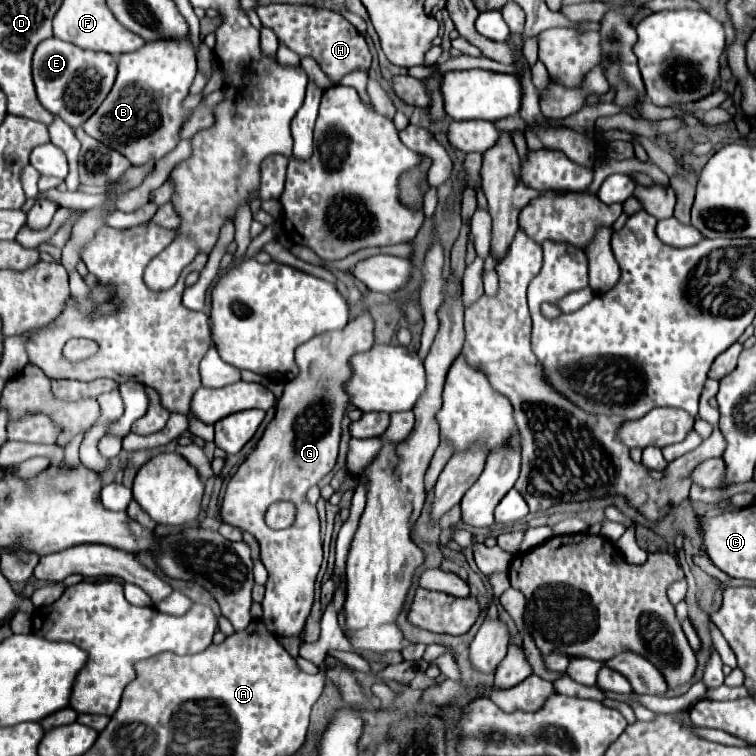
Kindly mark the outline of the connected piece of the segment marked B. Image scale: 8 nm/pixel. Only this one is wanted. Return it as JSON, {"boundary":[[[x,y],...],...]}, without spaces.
{"boundary":[[[190,34],[184,38],[170,38],[170,40],[154,40],[146,42],[140,50],[120,54],[118,56],[118,78],[114,82],[114,88],[110,90],[108,98],[100,104],[100,108],[82,124],[84,132],[98,142],[106,144],[108,148],[118,150],[124,154],[134,166],[140,166],[148,160],[160,160],[178,144],[178,134],[182,128],[184,118],[190,114],[182,110],[182,100],[188,96],[188,90],[192,86],[197,73],[197,60],[192,46]]]}

